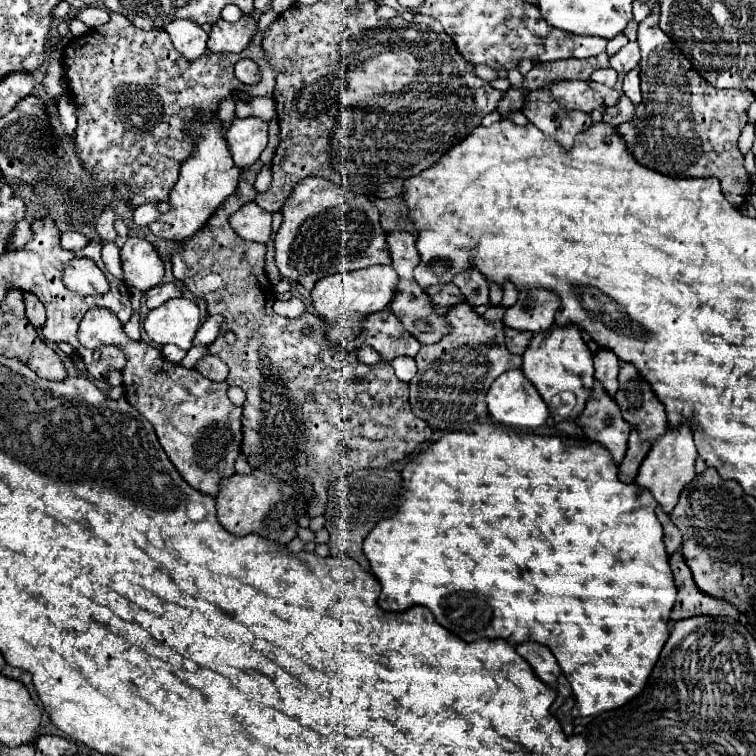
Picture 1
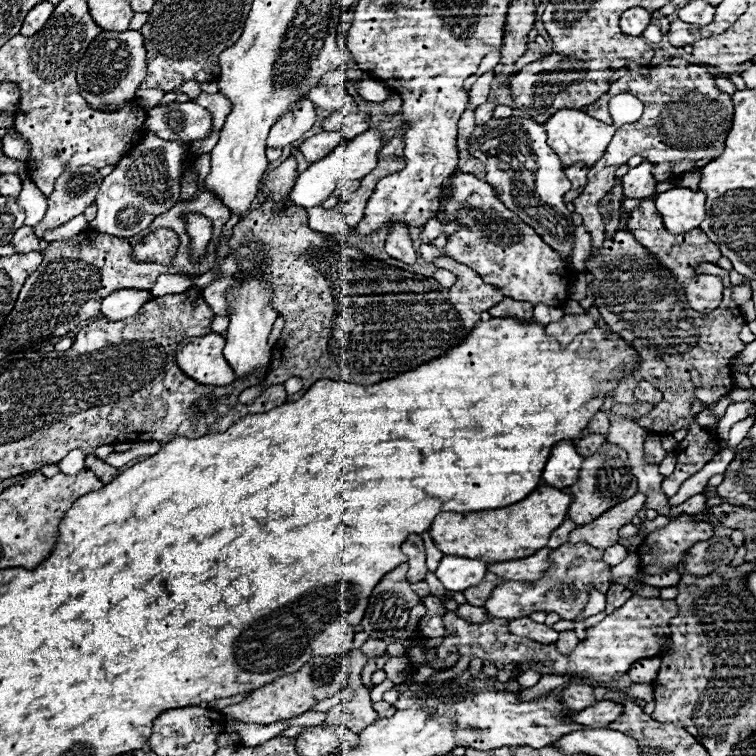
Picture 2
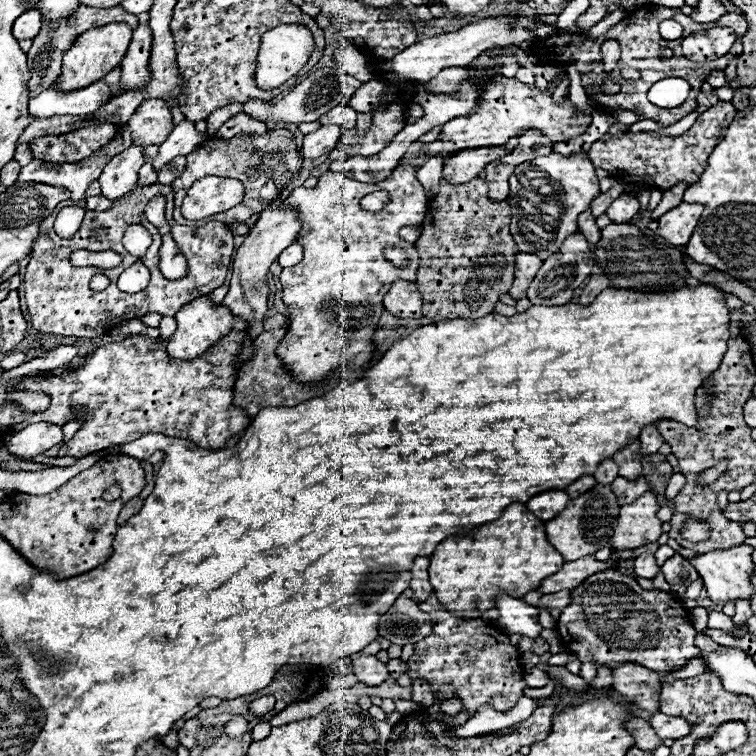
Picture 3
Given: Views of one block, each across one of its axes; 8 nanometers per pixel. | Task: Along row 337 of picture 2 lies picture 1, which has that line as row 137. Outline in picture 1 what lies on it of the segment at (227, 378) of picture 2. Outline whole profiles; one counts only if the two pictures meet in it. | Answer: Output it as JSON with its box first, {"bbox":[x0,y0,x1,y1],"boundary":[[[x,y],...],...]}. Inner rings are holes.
{"bbox":[150,118,240,244],"boundary":[[[218,118],[210,120],[208,124],[196,122],[190,126],[190,130],[192,136],[200,138],[196,152],[180,168],[180,178],[170,192],[170,212],[162,214],[156,222],[150,224],[152,234],[178,244],[204,228],[210,216],[228,200],[228,196],[232,196],[232,192],[236,192],[240,176],[240,170],[236,168],[236,164],[232,164],[232,158],[228,156],[228,146]]]}

